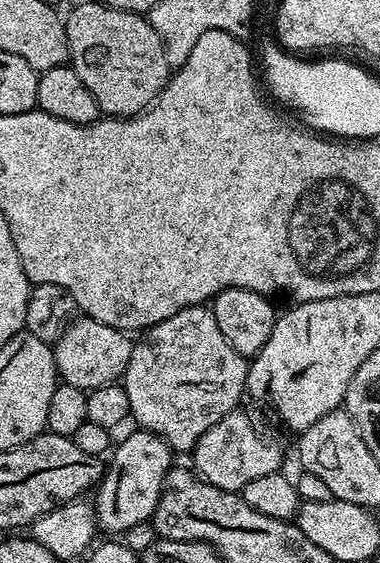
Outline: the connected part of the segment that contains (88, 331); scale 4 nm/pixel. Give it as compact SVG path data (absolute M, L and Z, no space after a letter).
M78 317L67 322L53 348L59 380L68 385L76 385L76 389L89 393L97 387L121 380L126 373L128 357L134 343L125 331L117 331L95 319Z

